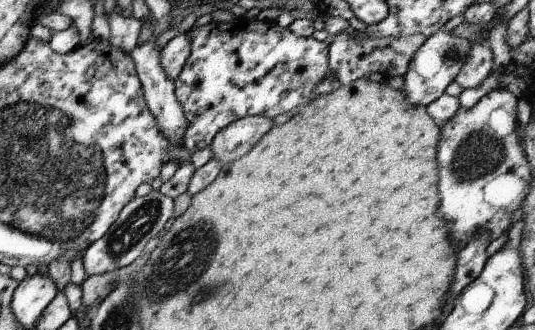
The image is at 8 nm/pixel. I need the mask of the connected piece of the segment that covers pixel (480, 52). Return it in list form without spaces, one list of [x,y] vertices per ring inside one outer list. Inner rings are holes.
[[[487,41],[472,44],[466,63],[456,76],[456,83],[463,88],[479,86],[484,79],[492,75],[493,53]]]

